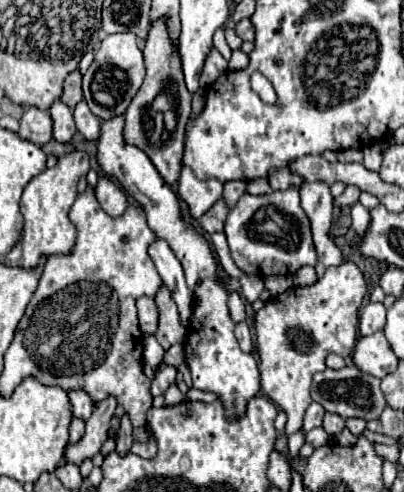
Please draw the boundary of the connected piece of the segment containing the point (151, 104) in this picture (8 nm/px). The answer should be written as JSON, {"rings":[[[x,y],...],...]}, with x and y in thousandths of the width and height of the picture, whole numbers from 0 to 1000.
{"rings":[[[396,33],[391,41],[376,45],[366,81],[356,89],[356,130],[361,130],[361,159],[342,183],[342,191],[327,199],[312,232],[307,232],[307,289],[322,297],[347,301],[381,333],[391,354],[426,378],[436,374],[450,341],[450,313],[455,313],[455,280],[460,280],[460,252],[470,244],[475,228],[475,191],[455,175],[455,150],[450,150],[450,126],[446,126],[446,98],[441,89],[421,77],[416,53],[411,53],[416,33]]]}

